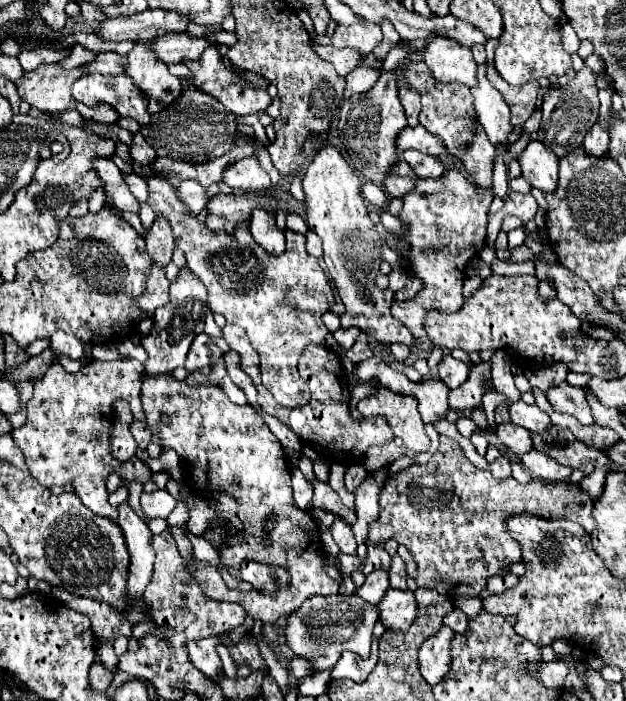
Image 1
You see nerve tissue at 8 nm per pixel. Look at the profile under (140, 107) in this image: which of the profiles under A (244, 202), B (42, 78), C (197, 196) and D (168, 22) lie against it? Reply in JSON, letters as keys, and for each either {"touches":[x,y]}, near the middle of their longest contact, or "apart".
{"A":"apart","B":{"touches":[73,84]},"C":"apart","D":"apart"}

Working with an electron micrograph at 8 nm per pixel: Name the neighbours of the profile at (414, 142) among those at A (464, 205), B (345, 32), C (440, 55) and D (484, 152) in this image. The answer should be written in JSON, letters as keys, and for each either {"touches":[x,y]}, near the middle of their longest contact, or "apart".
{"A":{"touches":[423,153]},"B":"apart","C":"apart","D":"apart"}

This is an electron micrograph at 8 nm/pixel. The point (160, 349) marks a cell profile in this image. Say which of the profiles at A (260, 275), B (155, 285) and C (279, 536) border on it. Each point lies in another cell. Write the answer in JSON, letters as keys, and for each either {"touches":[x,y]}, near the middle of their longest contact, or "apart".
{"A":{"touches":[203,285]},"B":{"touches":[165,304]},"C":{"touches":[157,374]}}

